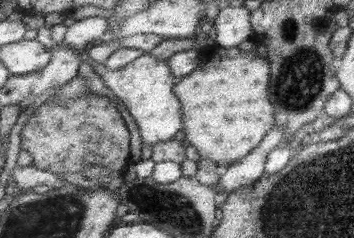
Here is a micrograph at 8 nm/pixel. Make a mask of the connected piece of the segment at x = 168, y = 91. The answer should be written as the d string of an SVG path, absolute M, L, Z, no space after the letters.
M145 53L118 71L107 69L106 65L94 63L94 71L113 92L116 101L121 101L133 117L141 133L143 144L153 147L156 143L173 139L184 129L184 105L176 94L176 82L169 60Z

